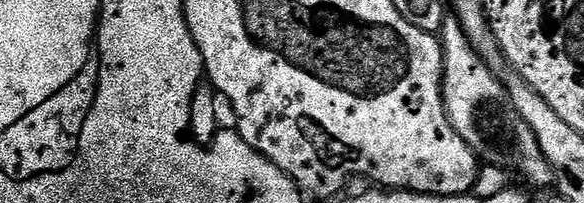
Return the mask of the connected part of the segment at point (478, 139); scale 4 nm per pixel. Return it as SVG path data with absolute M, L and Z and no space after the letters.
M446 17L445 27L441 30L439 41L441 50L445 54L445 80L441 84L441 94L445 97L445 111L449 113L455 132L463 136L463 140L472 148L482 163L508 170L513 176L522 174L529 186L549 186L552 182L554 185L553 165L549 163L547 156L543 156L543 148L539 146L539 140L535 138L535 132L531 132L523 116L519 116L506 83L500 82L495 71L478 57L475 48L467 40L462 26L457 23L456 17Z

